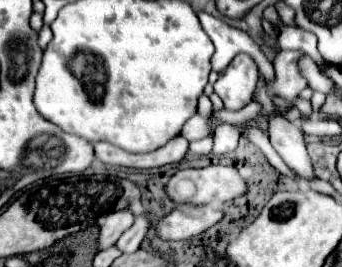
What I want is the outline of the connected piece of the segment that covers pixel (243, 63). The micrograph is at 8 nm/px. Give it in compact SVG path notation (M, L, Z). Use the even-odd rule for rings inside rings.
M237 55L215 83L215 93L221 97L223 107L231 111L243 109L255 91L259 69L249 55Z

